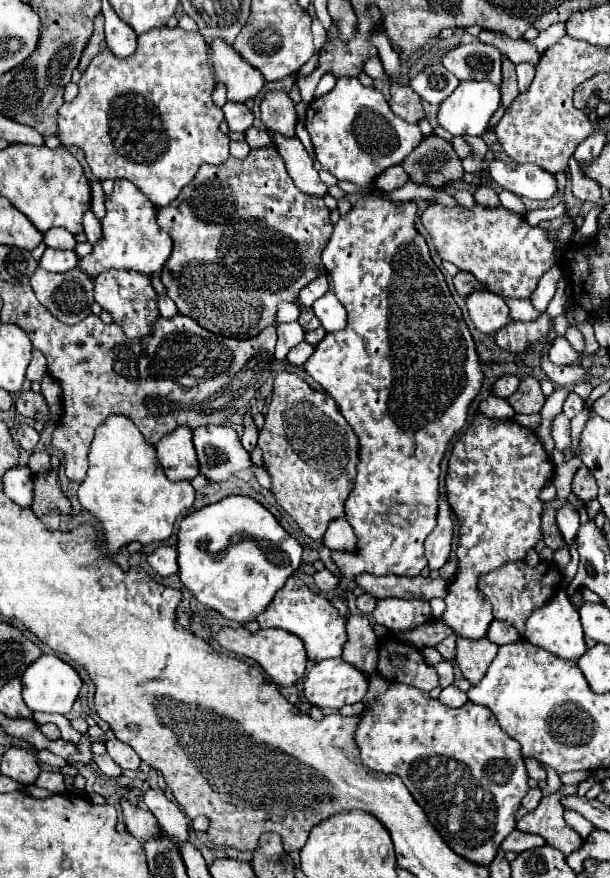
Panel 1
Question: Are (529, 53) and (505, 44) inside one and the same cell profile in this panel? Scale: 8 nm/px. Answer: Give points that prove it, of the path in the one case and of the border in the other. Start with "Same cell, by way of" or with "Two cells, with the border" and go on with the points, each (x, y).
Same cell, by way of (517, 48)

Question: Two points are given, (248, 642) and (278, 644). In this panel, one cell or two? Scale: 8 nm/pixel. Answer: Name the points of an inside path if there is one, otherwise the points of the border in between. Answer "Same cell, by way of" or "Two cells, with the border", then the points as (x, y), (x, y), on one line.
Same cell, by way of (264, 643)

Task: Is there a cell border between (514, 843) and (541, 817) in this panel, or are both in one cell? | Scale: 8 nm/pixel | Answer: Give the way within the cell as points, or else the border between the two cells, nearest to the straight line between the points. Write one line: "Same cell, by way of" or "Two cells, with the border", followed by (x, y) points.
Two cells, with the border (516, 828), (519, 829), (519, 831), (523, 831), (523, 833), (540, 835), (546, 841), (546, 844)

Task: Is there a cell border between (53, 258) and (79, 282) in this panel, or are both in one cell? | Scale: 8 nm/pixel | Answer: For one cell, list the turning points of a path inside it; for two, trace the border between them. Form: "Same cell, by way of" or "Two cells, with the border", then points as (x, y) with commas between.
Two cells, with the border (38, 266), (42, 267), (43, 269), (46, 269), (47, 271), (52, 271), (55, 273), (64, 273), (67, 271), (71, 271), (71, 269), (78, 268)

